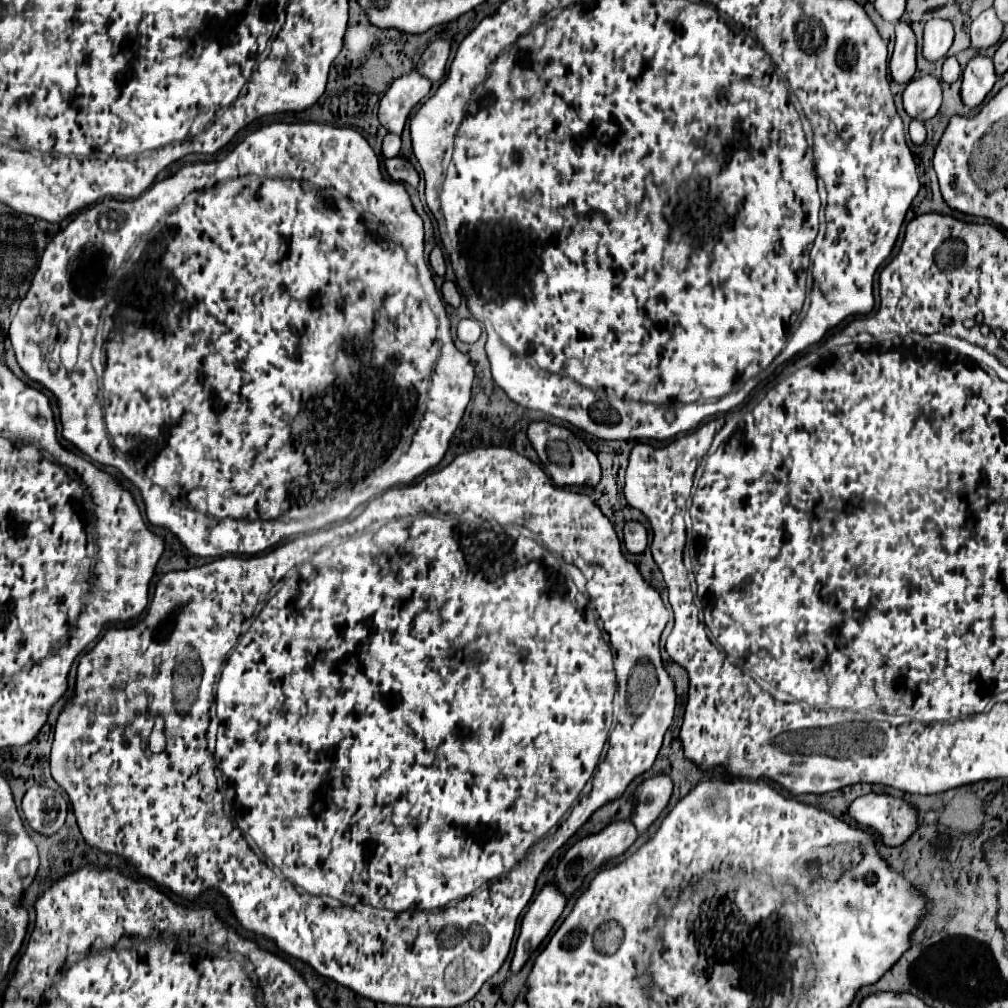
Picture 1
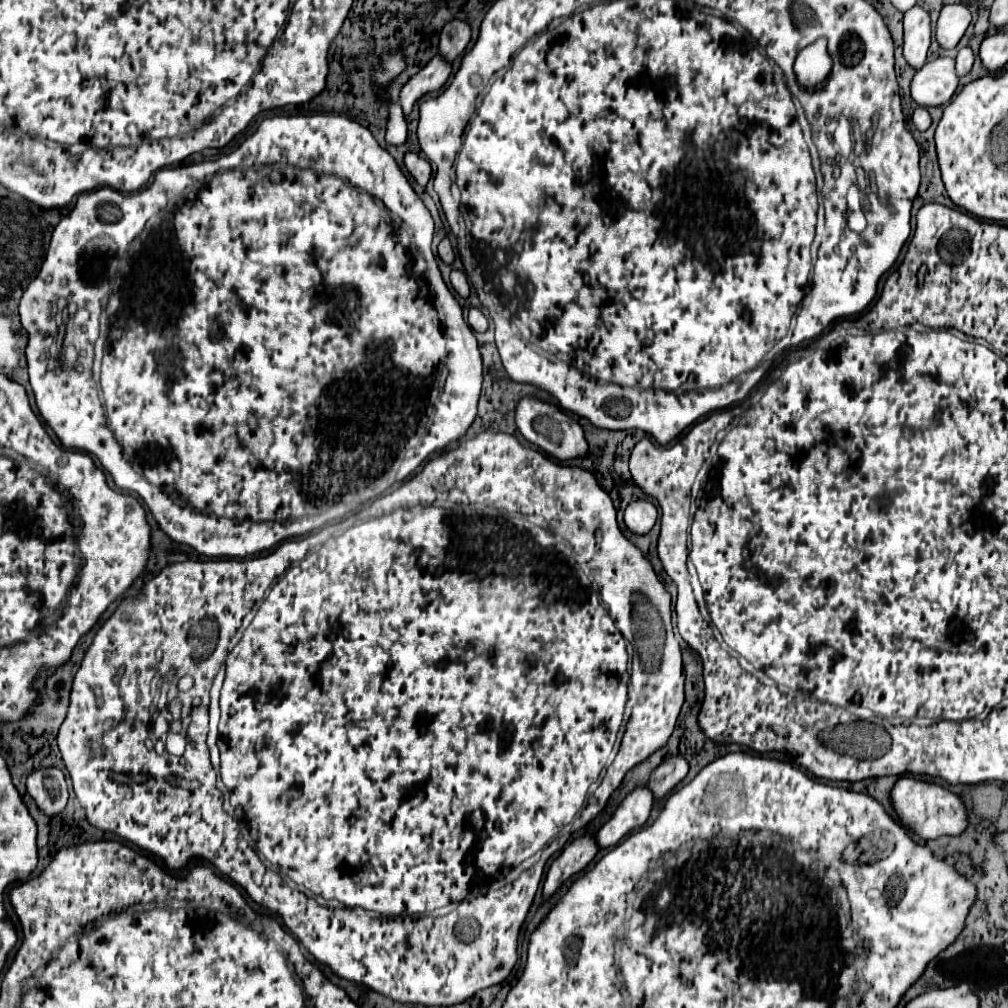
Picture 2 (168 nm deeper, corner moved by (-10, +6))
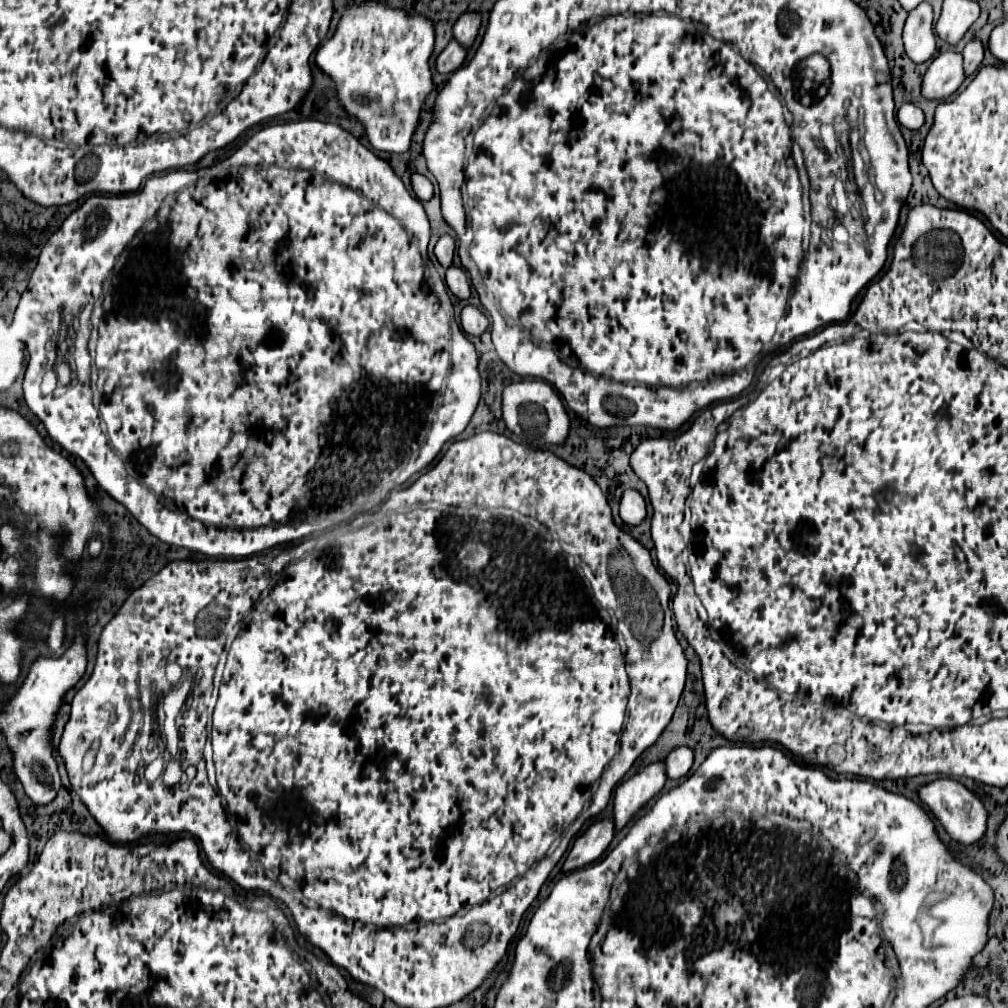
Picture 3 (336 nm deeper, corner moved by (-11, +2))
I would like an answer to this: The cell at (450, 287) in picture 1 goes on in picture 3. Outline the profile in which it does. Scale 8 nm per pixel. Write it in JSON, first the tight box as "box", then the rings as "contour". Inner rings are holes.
{"box":[446,266,470,300],"contour":[[[450,266],[446,270],[446,284],[448,284],[450,292],[456,298],[460,298],[460,300],[468,300],[470,298],[470,282],[468,282],[468,276],[466,276],[464,268]]]}

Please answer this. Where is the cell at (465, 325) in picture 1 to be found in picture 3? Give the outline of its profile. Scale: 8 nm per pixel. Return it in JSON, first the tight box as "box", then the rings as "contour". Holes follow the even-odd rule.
{"box":[460,306,488,336],"contour":[[[464,306],[462,314],[460,314],[460,324],[466,334],[480,336],[488,328],[488,318],[476,306]]]}

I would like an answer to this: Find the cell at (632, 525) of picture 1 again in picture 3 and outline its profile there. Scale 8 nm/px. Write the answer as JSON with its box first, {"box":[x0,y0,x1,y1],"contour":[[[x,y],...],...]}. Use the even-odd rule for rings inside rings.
{"box":[620,490,646,524],"contour":[[[624,490],[620,498],[620,518],[626,524],[640,524],[646,516],[646,502],[636,490]]]}

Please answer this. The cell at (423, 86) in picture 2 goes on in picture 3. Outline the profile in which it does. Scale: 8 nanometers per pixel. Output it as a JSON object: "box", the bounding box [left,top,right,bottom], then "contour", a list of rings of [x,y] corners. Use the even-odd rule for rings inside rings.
{"box":[436,40,468,74],"contour":[[[450,40],[450,44],[442,50],[442,54],[436,60],[436,70],[442,74],[450,74],[454,70],[458,70],[466,58],[468,50],[464,46],[460,46],[456,40]]]}

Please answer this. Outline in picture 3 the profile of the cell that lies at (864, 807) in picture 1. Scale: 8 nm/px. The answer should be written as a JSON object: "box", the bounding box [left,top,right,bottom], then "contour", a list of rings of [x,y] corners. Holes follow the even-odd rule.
{"box":[920,778,988,844],"contour":[[[948,778],[934,780],[920,788],[920,800],[932,810],[932,814],[940,820],[940,824],[946,828],[946,832],[950,834],[952,840],[956,840],[960,844],[972,844],[986,834],[988,812],[986,812],[982,800],[976,794],[972,794],[966,786],[962,786],[960,782],[948,780]]]}

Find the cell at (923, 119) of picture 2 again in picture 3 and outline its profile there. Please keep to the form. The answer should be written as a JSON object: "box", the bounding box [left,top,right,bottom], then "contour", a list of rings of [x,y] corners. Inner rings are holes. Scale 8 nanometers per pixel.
{"box":[896,104,924,130],"contour":[[[902,104],[896,116],[898,116],[898,122],[910,130],[918,130],[924,124],[924,112],[914,104]]]}

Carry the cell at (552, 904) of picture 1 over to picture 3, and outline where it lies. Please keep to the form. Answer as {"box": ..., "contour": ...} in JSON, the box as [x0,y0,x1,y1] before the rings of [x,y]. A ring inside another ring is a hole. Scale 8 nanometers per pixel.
{"box":[562,818,616,872],"contour":[[[604,818],[588,826],[588,830],[576,838],[568,858],[564,860],[562,870],[568,872],[572,868],[582,868],[596,862],[602,856],[602,852],[608,848],[608,844],[612,842],[614,832],[616,830],[614,830],[612,818]]]}

